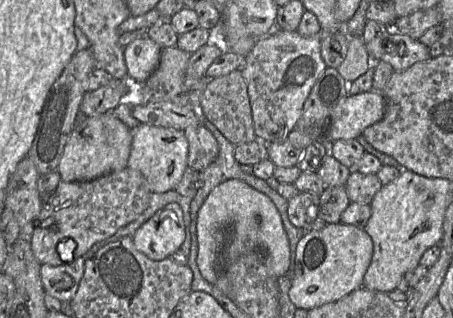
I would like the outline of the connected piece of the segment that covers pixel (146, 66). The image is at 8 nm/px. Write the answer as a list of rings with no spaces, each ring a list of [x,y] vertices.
[[[148,35],[132,41],[124,48],[130,80],[144,83],[157,69],[162,48]]]

